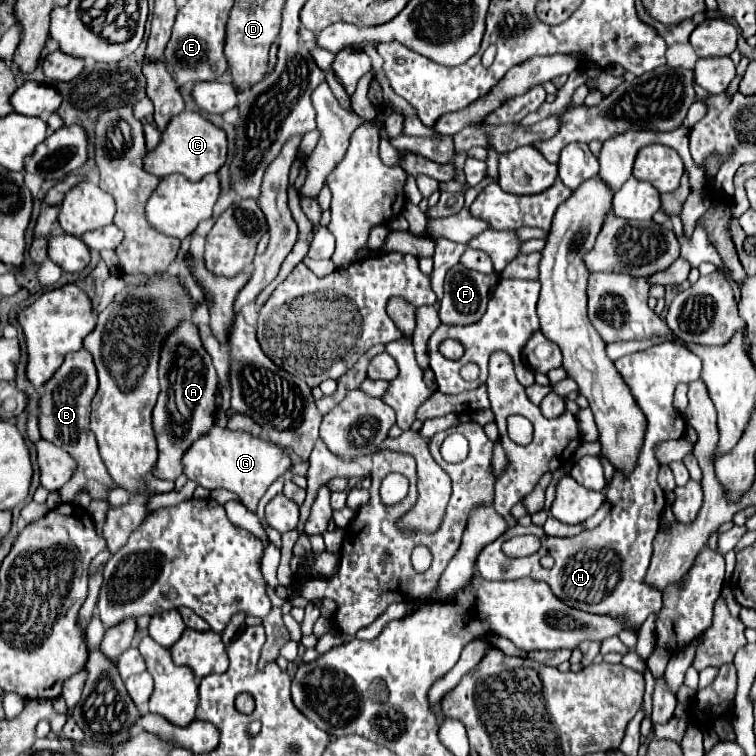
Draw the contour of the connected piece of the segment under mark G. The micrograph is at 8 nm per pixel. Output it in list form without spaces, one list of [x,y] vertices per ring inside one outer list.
[[[213,427],[207,435],[199,437],[189,451],[183,455],[183,473],[187,479],[197,481],[201,487],[213,489],[227,489],[239,495],[241,503],[255,513],[259,499],[265,495],[269,485],[277,481],[287,469],[291,467],[291,457],[285,449],[271,439],[261,439],[245,431],[229,431],[221,427]]]

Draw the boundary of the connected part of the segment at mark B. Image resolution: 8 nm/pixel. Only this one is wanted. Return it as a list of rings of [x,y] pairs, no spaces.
[[[81,349],[81,351],[69,353],[65,357],[63,365],[57,369],[57,373],[51,377],[51,381],[47,381],[45,395],[41,397],[41,403],[39,403],[41,437],[45,441],[65,449],[79,465],[73,479],[59,491],[59,495],[61,495],[61,499],[65,499],[65,503],[71,503],[75,499],[75,495],[81,491],[85,491],[91,499],[107,501],[109,491],[117,487],[107,473],[107,467],[99,455],[97,439],[95,439],[93,431],[89,429],[91,401],[95,397],[95,391],[97,391],[97,371],[95,371],[93,359],[85,349]]]

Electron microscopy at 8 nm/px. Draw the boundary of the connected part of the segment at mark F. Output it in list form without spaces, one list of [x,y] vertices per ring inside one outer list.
[[[463,267],[449,269],[445,277],[445,297],[439,307],[439,319],[445,325],[471,325],[483,317],[495,285],[497,273],[483,275]]]

